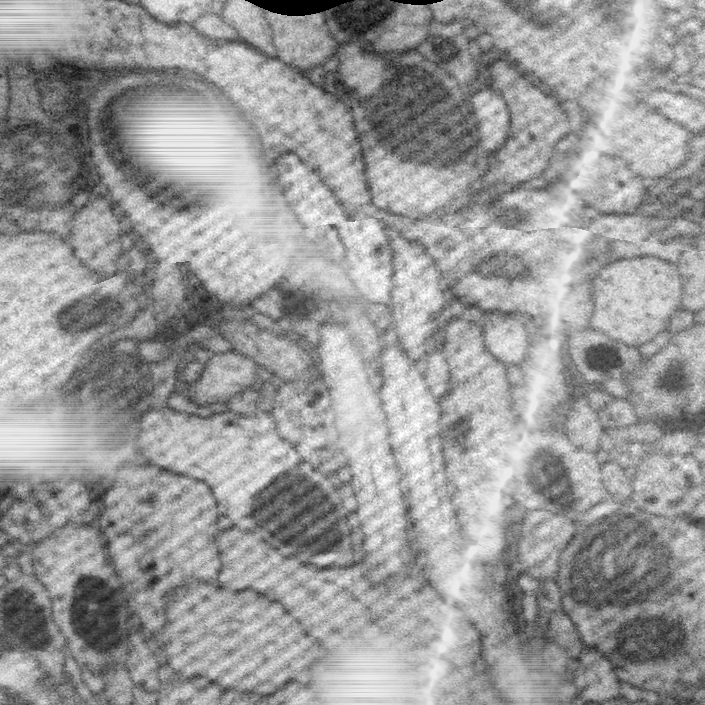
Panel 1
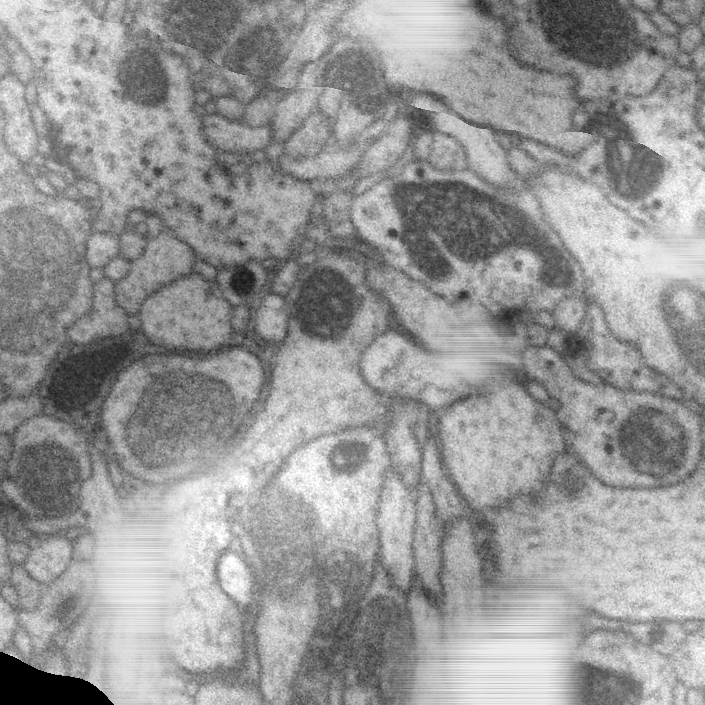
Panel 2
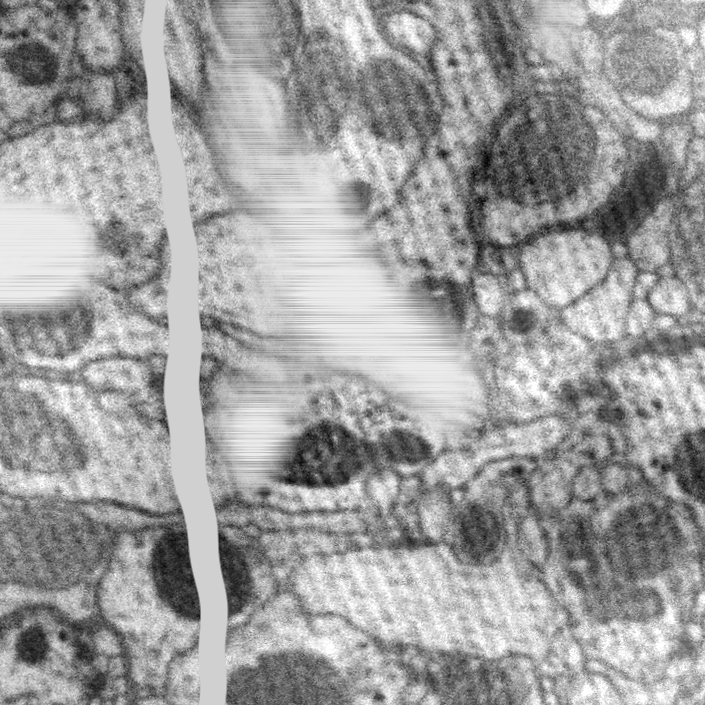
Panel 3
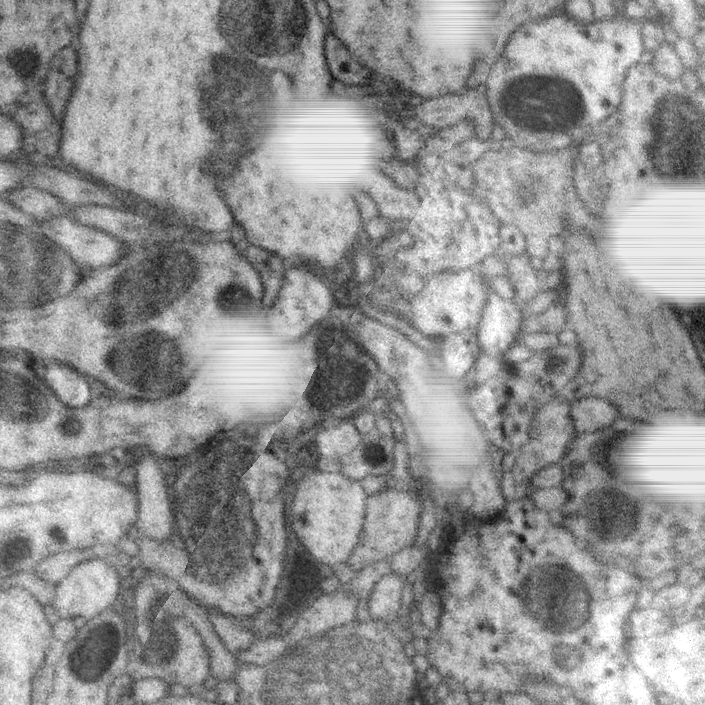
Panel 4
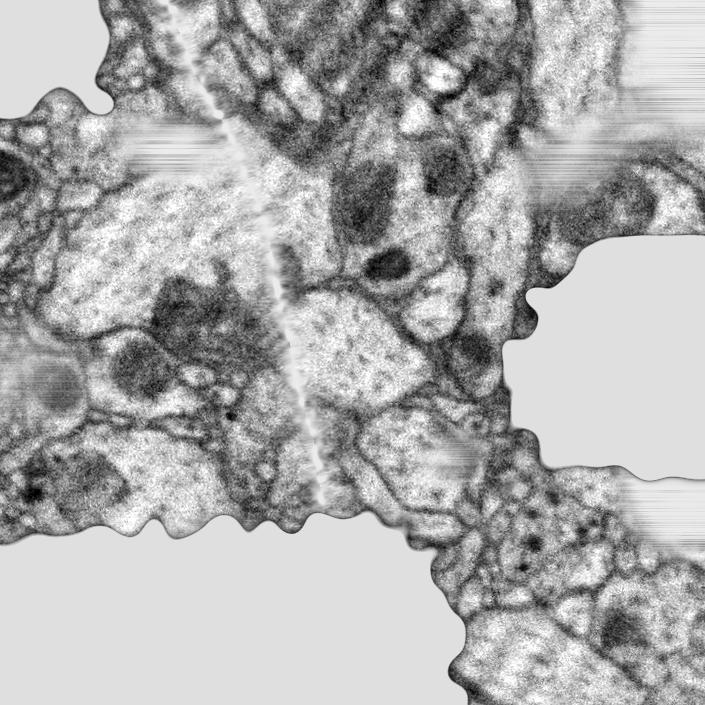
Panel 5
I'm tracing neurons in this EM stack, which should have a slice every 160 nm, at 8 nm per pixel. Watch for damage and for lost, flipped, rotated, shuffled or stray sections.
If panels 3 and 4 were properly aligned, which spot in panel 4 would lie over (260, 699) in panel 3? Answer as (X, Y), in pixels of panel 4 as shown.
(666, 113)

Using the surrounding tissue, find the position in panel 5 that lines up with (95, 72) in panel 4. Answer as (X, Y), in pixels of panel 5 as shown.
(156, 189)

